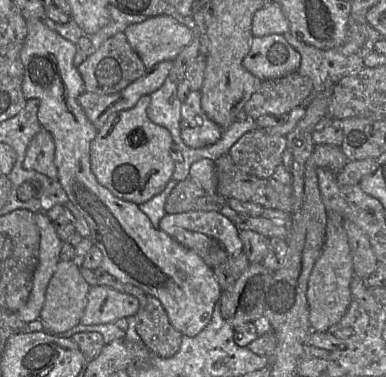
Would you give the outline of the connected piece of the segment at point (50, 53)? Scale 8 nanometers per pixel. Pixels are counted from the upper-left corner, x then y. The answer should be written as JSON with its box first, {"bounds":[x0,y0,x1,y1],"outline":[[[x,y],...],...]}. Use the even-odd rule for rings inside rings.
{"bounds":[20,20,222,337],"outline":[[[43,20],[27,21],[27,35],[20,52],[24,67],[22,92],[26,100],[36,98],[40,102],[38,120],[42,129],[50,132],[54,139],[54,162],[58,170],[58,181],[89,226],[89,238],[103,255],[100,268],[119,282],[134,285],[157,298],[172,326],[183,336],[194,337],[212,319],[215,304],[222,293],[220,284],[213,269],[197,253],[184,247],[164,231],[155,229],[137,204],[114,196],[97,181],[90,167],[90,145],[98,130],[88,120],[78,102],[79,96],[85,92],[85,85],[73,64],[76,52],[76,46],[72,42],[50,30]]]}

